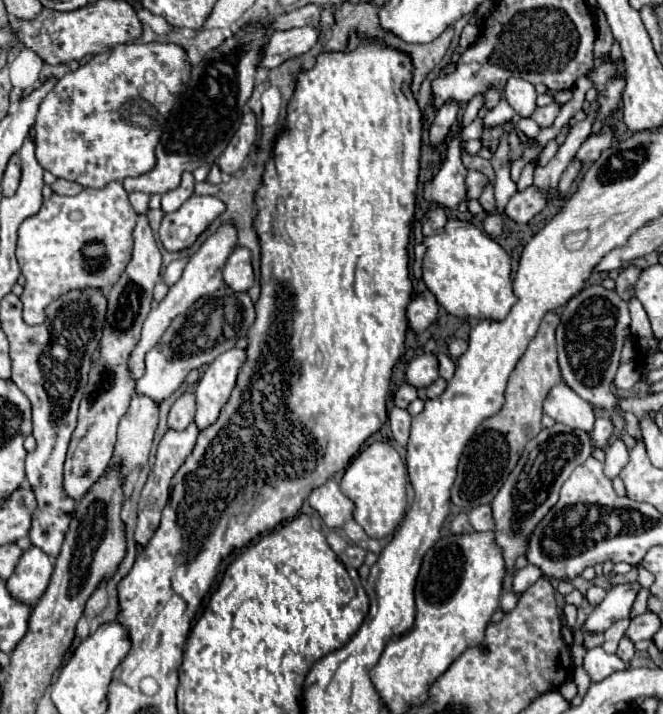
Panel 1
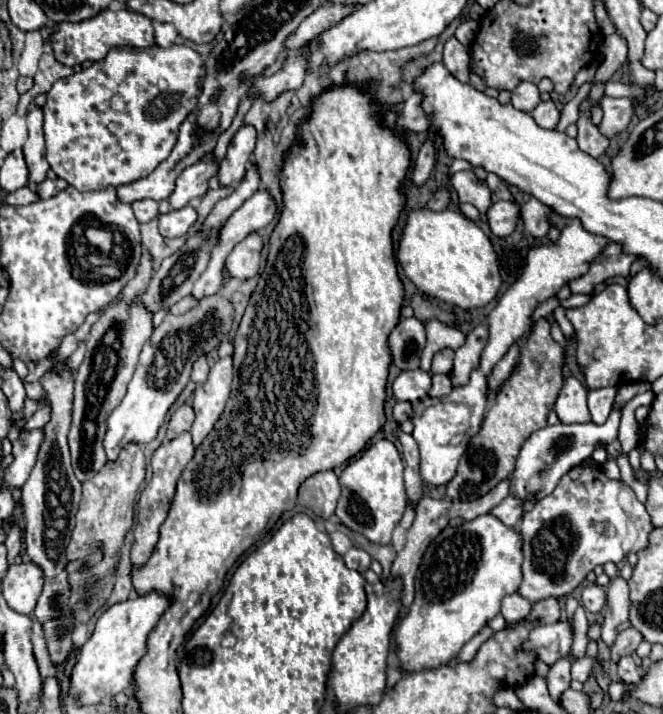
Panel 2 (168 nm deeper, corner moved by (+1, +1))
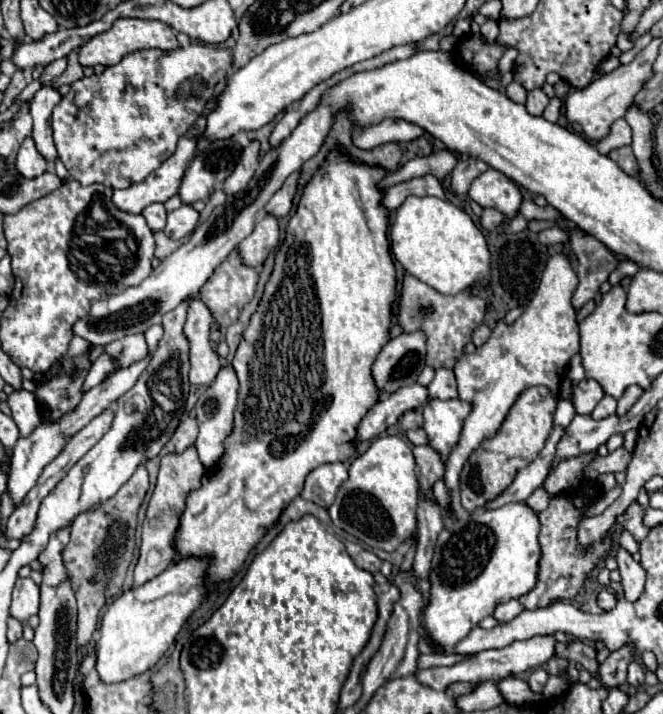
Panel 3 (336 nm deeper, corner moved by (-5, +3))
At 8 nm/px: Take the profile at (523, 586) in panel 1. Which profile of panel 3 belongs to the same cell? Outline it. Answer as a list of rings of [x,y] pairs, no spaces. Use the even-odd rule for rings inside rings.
[[[508,600],[508,602],[504,602],[504,604],[498,604],[492,616],[494,616],[498,622],[510,622],[510,620],[516,618],[522,610],[524,610],[524,608],[520,606],[518,600]]]

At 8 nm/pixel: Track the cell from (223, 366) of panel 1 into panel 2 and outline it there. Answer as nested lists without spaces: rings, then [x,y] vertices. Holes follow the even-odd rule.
[[[232,356],[216,360],[216,364],[210,368],[208,380],[194,390],[196,420],[190,434],[196,446],[208,436],[208,432],[224,412],[232,384],[232,370]]]

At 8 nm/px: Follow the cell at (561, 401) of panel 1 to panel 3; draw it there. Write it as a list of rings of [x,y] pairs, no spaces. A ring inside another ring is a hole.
[[[584,380],[574,390],[574,408],[576,412],[590,414],[602,398],[604,398],[602,386],[596,380]]]

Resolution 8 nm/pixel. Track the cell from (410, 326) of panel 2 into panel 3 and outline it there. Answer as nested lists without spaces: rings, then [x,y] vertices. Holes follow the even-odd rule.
[[[422,332],[392,338],[372,364],[372,378],[380,392],[396,392],[412,386],[424,368],[426,336]]]

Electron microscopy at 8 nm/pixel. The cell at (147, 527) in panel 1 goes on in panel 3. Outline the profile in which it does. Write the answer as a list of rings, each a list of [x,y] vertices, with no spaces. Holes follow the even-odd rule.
[[[194,446],[182,454],[168,454],[160,460],[158,482],[156,482],[152,500],[150,500],[148,510],[146,510],[146,520],[142,524],[140,558],[138,558],[138,564],[134,568],[134,584],[136,586],[152,580],[154,576],[158,576],[158,572],[166,570],[172,564],[172,560],[176,556],[174,536],[176,536],[176,530],[180,526],[180,516],[186,508],[186,498],[192,490],[198,490],[202,486],[204,476],[206,476],[206,470],[204,470],[202,462],[198,460]]]

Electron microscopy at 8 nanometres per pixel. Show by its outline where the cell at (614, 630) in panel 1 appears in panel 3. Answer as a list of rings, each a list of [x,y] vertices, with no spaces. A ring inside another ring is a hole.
[[[616,548],[616,562],[618,562],[618,570],[622,576],[622,586],[624,586],[624,594],[626,600],[634,602],[638,600],[638,596],[644,592],[644,582],[646,582],[646,572],[640,566],[640,562],[636,562],[632,558],[632,554],[628,554],[624,548]]]

